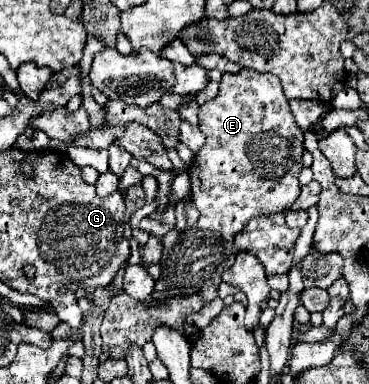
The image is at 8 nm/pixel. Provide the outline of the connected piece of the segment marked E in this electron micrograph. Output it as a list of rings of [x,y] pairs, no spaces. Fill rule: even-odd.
[[[254,69],[226,73],[218,97],[200,107],[198,119],[206,143],[188,169],[192,201],[200,211],[198,229],[216,229],[232,241],[250,219],[280,213],[298,199],[304,131],[294,121],[278,77]]]

